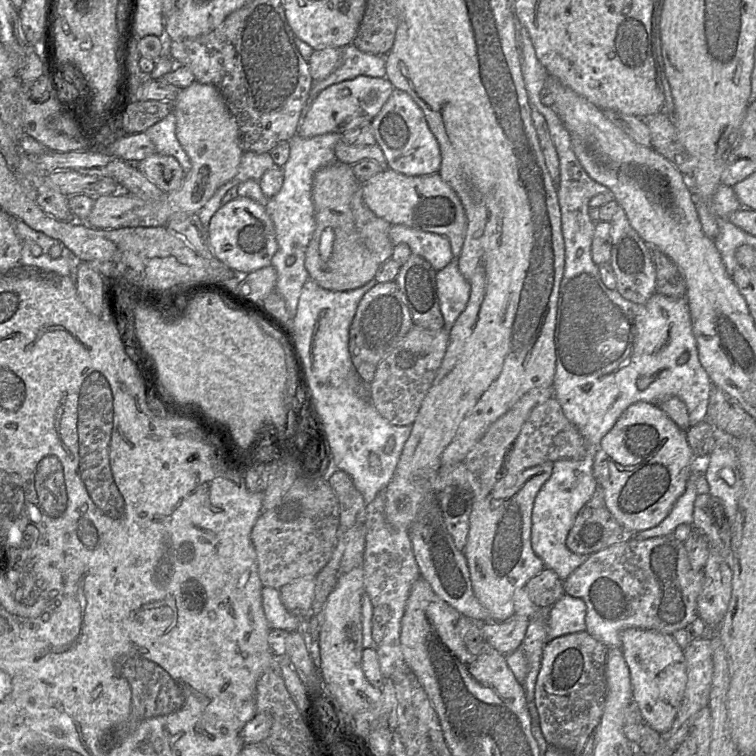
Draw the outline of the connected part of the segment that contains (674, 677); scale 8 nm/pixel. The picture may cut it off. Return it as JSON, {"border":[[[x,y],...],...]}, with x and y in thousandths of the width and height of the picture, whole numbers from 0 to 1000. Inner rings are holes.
{"border":[[[832,831],[821,837],[821,860],[833,888],[837,925],[851,951],[873,971],[892,955],[909,903],[903,858],[890,840],[866,833]]]}

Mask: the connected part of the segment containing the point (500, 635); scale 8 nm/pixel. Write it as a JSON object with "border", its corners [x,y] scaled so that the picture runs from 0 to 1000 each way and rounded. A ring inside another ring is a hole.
{"border":[[[680,812],[671,821],[640,823],[635,824],[634,829],[644,851],[671,868],[688,857],[700,824],[700,816]]]}

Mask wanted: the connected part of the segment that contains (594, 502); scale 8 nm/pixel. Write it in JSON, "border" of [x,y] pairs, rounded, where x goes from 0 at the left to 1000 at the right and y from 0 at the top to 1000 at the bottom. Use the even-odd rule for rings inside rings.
{"border":[[[790,642],[786,655],[765,679],[749,713],[750,724],[767,734],[782,734],[806,722],[833,716],[843,704],[825,698],[804,675],[798,647]]]}

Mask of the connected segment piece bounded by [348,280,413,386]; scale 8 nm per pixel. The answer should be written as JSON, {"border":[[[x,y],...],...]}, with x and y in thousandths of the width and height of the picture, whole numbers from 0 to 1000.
{"border":[[[521,372],[499,374],[478,394],[462,434],[460,462],[476,500],[487,511],[500,481],[526,456],[545,434],[544,415],[532,398]]]}

